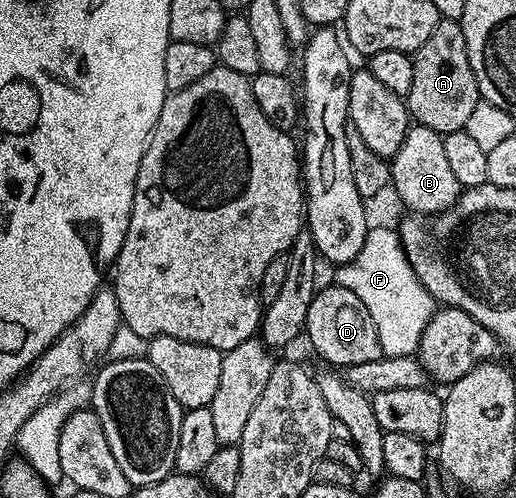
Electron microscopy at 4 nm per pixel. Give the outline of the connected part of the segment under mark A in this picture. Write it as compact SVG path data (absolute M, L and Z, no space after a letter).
M440 18L433 33L429 33L429 41L414 51L413 85L409 85L405 102L410 118L420 127L433 129L442 136L466 128L481 96L473 65L469 65L462 22Z

